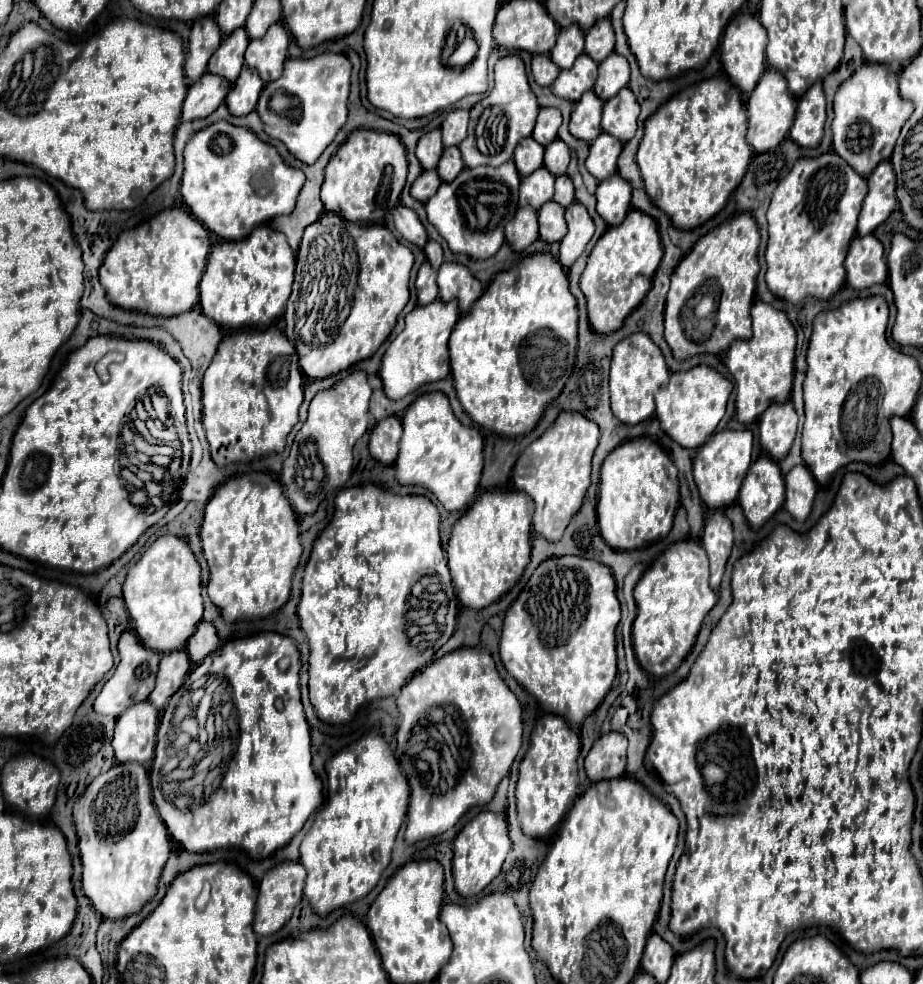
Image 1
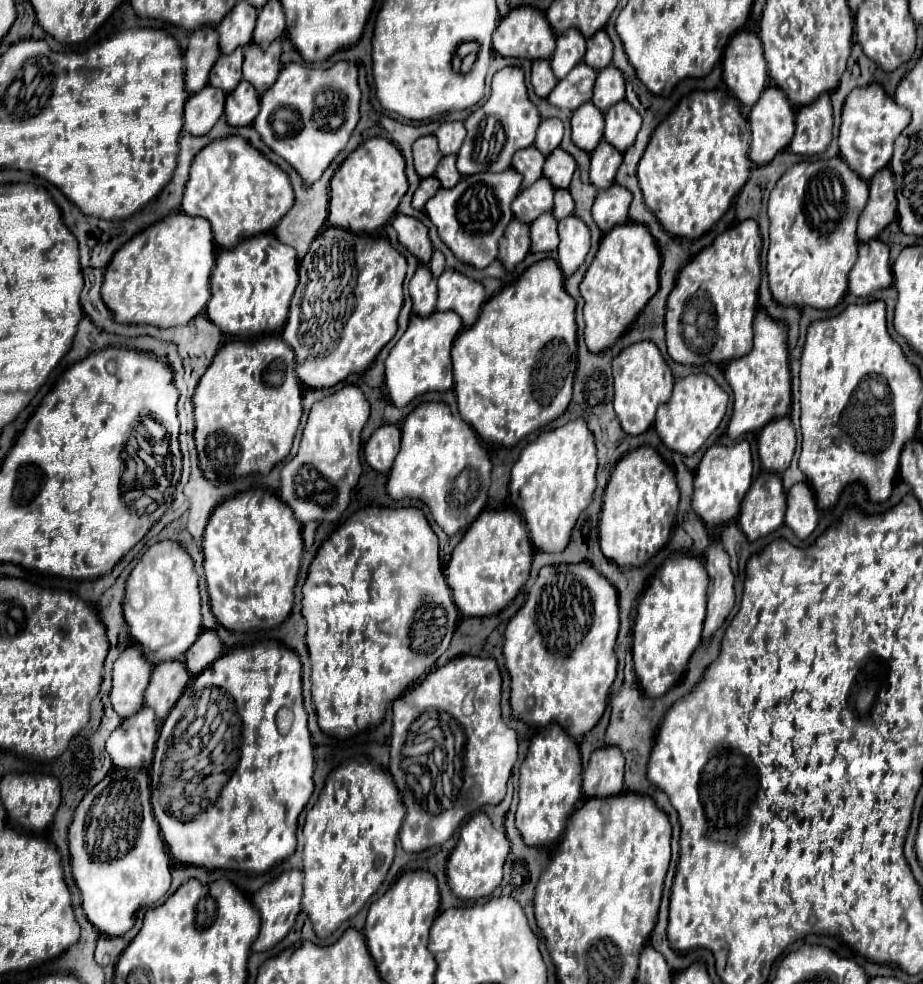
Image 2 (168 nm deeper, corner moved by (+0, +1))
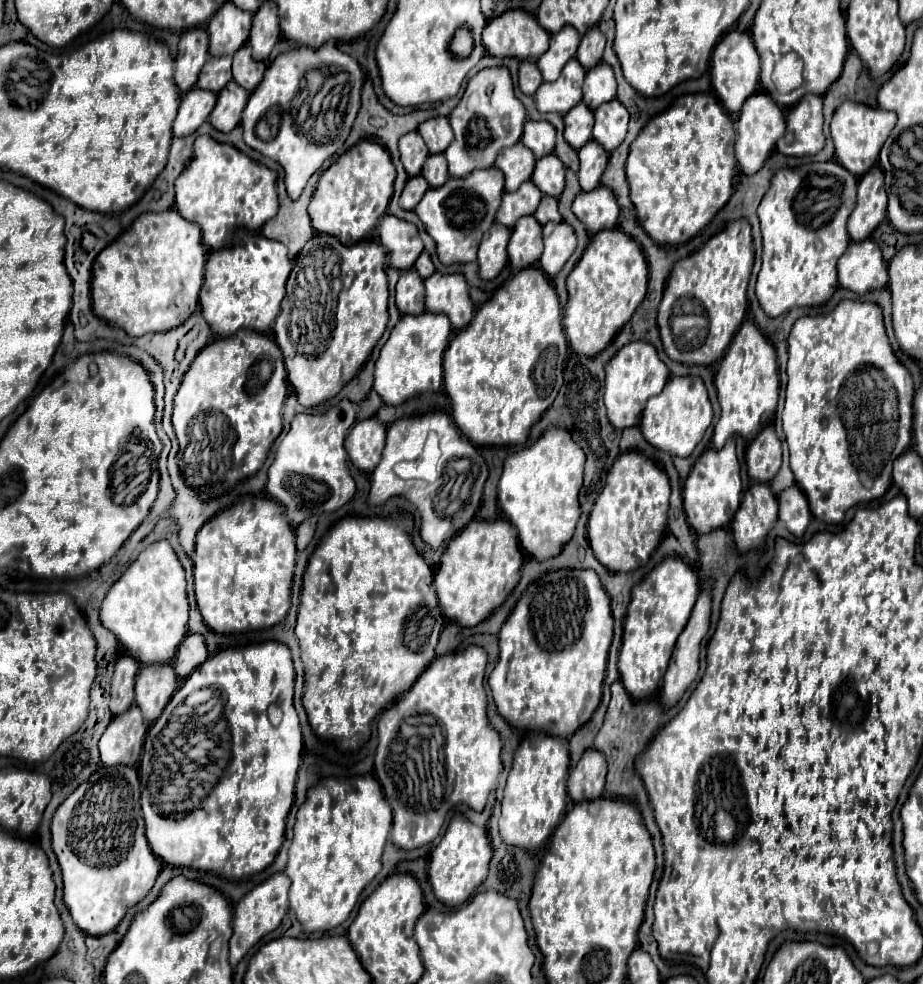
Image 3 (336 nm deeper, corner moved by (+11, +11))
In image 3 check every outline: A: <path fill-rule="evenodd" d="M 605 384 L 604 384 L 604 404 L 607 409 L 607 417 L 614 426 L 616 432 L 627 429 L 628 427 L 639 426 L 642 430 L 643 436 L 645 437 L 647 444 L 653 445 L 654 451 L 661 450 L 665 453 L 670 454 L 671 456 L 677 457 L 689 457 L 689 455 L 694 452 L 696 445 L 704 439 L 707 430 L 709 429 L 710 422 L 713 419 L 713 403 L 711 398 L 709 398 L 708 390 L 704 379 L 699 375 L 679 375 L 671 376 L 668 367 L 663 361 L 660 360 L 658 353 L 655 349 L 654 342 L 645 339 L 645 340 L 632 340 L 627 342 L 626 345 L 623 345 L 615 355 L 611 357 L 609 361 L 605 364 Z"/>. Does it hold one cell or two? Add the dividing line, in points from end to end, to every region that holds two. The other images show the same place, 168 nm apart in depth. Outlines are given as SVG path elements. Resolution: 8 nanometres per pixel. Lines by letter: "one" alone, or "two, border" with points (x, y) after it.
A: two, border (671, 376), (658, 394), (652, 396), (645, 403), (639, 426)

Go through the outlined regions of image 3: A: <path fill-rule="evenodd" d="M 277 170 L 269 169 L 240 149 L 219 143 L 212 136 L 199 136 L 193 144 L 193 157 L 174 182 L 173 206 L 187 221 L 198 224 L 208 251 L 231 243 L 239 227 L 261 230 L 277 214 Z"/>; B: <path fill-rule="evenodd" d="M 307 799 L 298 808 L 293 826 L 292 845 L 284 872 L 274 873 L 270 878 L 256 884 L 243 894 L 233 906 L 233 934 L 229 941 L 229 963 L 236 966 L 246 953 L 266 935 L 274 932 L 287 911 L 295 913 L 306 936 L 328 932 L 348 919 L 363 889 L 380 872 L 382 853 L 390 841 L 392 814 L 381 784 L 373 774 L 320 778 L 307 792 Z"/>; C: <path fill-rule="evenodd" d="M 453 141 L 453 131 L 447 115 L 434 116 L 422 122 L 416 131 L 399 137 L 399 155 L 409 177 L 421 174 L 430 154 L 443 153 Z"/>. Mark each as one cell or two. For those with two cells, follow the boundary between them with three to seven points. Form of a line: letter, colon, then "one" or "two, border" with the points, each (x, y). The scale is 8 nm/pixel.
A: one
B: two, border (285, 871), (290, 881), (288, 889), (289, 909)
C: two, border (417, 130), (424, 142), (431, 153)

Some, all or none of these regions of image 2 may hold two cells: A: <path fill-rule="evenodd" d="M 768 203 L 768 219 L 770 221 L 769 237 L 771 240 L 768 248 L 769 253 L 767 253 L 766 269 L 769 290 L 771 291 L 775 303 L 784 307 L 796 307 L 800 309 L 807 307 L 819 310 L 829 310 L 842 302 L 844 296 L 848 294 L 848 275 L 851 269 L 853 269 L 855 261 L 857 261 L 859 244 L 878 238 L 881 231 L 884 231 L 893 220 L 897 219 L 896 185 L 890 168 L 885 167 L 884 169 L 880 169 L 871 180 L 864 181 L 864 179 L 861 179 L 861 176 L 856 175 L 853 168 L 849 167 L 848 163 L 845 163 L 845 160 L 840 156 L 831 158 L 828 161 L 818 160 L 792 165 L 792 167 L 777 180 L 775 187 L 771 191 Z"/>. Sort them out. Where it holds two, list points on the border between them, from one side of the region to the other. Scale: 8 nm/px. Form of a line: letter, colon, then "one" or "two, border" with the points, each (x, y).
A: two, border (868, 181), (868, 197), (858, 215), (855, 232), (860, 242)

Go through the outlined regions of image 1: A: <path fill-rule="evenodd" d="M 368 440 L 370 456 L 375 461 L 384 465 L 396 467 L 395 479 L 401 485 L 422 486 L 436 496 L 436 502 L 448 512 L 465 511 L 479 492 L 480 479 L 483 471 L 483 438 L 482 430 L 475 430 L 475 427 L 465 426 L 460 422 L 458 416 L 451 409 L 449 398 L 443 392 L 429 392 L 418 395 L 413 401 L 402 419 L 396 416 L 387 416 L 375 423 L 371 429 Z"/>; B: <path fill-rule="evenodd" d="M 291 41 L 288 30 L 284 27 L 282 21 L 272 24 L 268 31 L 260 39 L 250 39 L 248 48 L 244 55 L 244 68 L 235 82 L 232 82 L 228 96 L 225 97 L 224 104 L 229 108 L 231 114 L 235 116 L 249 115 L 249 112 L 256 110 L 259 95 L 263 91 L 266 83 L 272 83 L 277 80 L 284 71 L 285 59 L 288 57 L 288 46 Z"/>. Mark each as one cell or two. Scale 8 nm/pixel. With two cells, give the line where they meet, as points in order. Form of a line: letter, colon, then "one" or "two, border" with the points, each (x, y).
A: two, border (402, 419), (401, 436), (398, 441), (398, 451), (393, 462), (394, 464)
B: two, border (245, 66), (251, 67), (264, 84)

